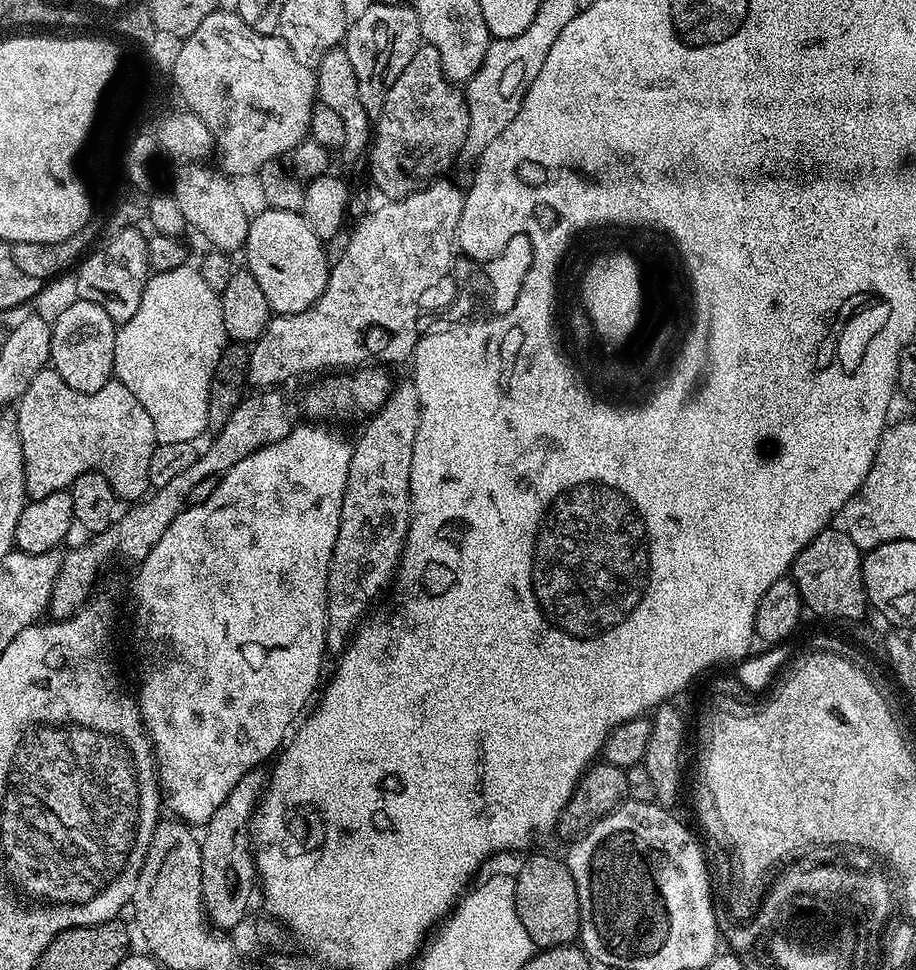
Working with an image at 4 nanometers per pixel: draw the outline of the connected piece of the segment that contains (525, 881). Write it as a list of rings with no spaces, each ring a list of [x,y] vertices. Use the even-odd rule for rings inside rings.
[[[532,856],[521,866],[520,873],[515,873],[514,879],[518,918],[522,918],[522,926],[526,926],[526,934],[530,934],[533,945],[540,950],[571,945],[580,934],[580,908],[578,890],[567,863],[561,857],[559,860],[556,856]]]

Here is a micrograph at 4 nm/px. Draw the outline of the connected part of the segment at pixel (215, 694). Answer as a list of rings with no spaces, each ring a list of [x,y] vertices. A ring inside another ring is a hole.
[[[293,427],[292,433],[282,438],[282,442],[274,442],[250,454],[250,458],[242,458],[242,462],[230,466],[230,470],[217,479],[216,489],[210,498],[201,505],[191,505],[180,512],[178,518],[166,526],[166,534],[158,538],[154,550],[150,550],[135,569],[134,576],[140,579],[140,628],[132,624],[130,636],[136,647],[136,660],[140,663],[140,717],[152,742],[163,799],[167,807],[169,804],[177,812],[173,813],[189,826],[207,825],[214,810],[226,802],[230,790],[238,786],[242,777],[253,768],[261,767],[265,763],[263,760],[271,761],[281,751],[298,717],[309,707],[308,699],[312,695],[313,699],[321,687],[320,671],[324,668],[328,642],[328,567],[338,538],[352,450],[353,445],[349,441],[347,444],[338,433],[328,428]],[[152,576],[156,576],[156,588],[160,588],[160,592],[156,592],[156,600],[152,600],[152,584],[148,584],[148,592],[144,592],[144,580],[152,580]]]

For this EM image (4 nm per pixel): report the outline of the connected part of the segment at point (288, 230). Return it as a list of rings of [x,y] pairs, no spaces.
[[[265,207],[251,217],[248,225],[248,237],[242,249],[246,270],[254,274],[266,302],[276,316],[298,314],[314,302],[326,290],[330,271],[330,259],[324,253],[325,245],[316,237],[314,230],[298,212],[274,210]]]

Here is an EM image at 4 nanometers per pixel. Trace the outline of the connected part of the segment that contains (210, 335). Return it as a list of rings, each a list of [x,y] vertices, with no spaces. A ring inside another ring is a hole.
[[[185,266],[178,270],[166,270],[149,275],[146,286],[142,290],[142,302],[138,302],[138,310],[130,322],[119,325],[116,329],[116,341],[114,342],[114,376],[120,383],[142,402],[142,407],[146,414],[150,414],[150,422],[154,422],[154,434],[156,435],[157,445],[172,442],[196,442],[203,432],[209,431],[208,426],[208,407],[210,406],[210,382],[214,378],[214,366],[218,366],[218,358],[222,358],[225,348],[230,341],[226,334],[226,326],[222,322],[222,306],[217,292],[210,290],[206,286],[206,281],[202,278],[199,267]]]

